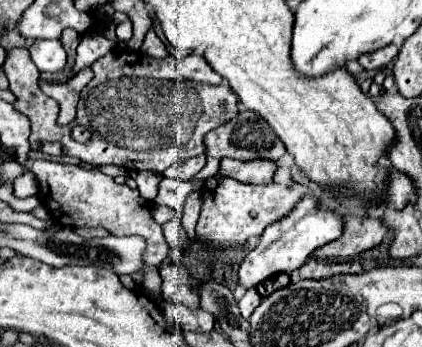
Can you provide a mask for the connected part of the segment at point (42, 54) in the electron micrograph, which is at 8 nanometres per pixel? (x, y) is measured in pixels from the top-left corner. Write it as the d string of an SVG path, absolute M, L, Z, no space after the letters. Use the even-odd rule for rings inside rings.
M35 40L29 52L41 72L59 72L65 66L65 50L59 40Z

